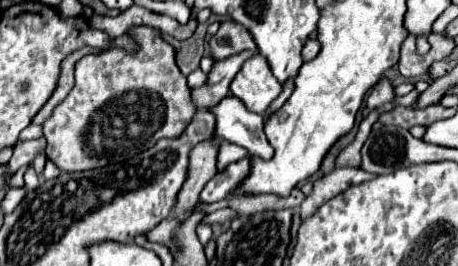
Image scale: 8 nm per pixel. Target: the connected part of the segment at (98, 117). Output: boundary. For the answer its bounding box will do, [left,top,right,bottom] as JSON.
[42,26,196,172]

